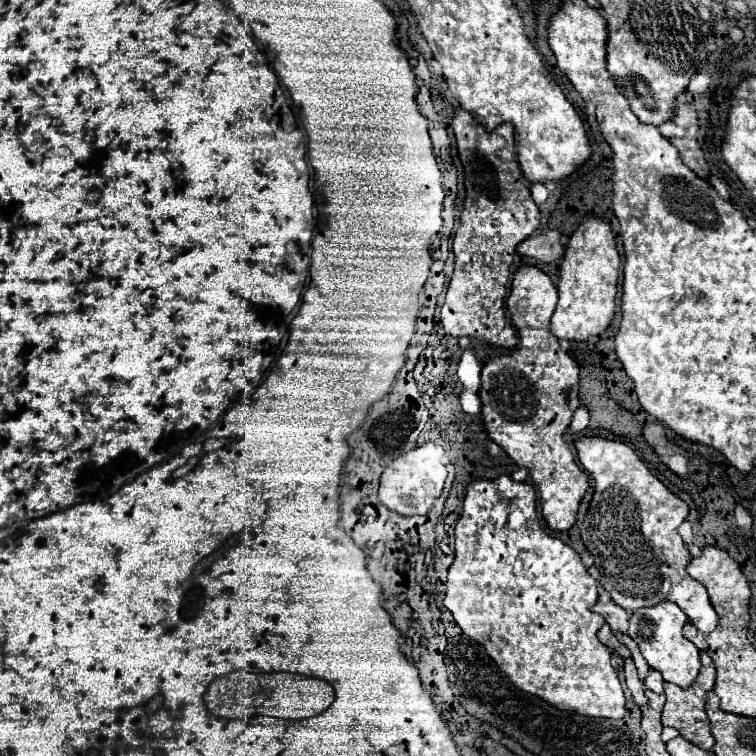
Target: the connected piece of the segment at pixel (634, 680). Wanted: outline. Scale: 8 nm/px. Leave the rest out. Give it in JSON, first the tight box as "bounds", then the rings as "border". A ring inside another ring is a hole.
{"bounds":[624,658,648,706],"border":[[[624,658],[624,672],[626,672],[626,686],[630,688],[636,704],[638,706],[646,706],[648,698],[644,696],[644,684],[638,678],[638,672],[636,672],[636,666],[634,666],[632,658]]]}

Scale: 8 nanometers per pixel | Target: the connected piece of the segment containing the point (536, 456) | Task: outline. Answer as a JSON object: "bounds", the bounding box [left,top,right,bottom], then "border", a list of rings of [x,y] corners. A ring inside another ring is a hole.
{"bounds":[480,264,588,530],"border":[[[524,264],[516,270],[512,280],[512,324],[520,332],[520,348],[512,348],[506,354],[488,358],[480,374],[480,402],[482,420],[488,436],[522,468],[528,468],[534,484],[540,490],[542,514],[552,530],[568,530],[576,522],[576,512],[584,492],[588,490],[588,476],[576,464],[576,458],[566,444],[566,430],[572,420],[572,412],[578,408],[578,364],[560,348],[558,338],[550,332],[550,318],[556,310],[556,286],[552,280],[532,264]]]}

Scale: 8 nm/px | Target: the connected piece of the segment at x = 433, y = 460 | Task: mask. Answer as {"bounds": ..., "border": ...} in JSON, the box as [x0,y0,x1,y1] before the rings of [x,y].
{"bounds":[380,442,446,516],"border":[[[424,442],[386,466],[380,478],[380,500],[382,504],[400,514],[400,516],[424,516],[434,502],[440,498],[446,480],[446,464],[444,464],[444,448],[432,442]]]}

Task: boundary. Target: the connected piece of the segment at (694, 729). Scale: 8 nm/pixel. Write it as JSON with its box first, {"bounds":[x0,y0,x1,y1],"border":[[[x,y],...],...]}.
{"bounds":[662,652,716,750],"border":[[[706,652],[700,654],[700,660],[702,660],[702,668],[698,672],[698,678],[686,690],[682,690],[682,688],[678,688],[678,686],[674,686],[670,682],[664,682],[666,706],[664,706],[664,714],[662,714],[662,724],[676,728],[680,732],[680,736],[684,736],[692,744],[700,746],[702,750],[710,750],[712,744],[714,744],[714,738],[710,734],[710,722],[708,722],[706,710],[704,710],[704,704],[706,704],[706,692],[712,690],[712,686],[714,686],[716,668],[714,668],[714,664],[712,664],[712,660],[710,660],[710,656]]]}

